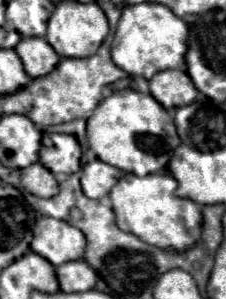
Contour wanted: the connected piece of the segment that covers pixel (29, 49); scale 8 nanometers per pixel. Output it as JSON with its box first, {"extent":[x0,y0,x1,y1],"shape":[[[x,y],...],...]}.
{"extent":[16,38,60,78],"shape":[[[24,38],[18,42],[16,52],[22,58],[24,70],[30,78],[46,76],[60,62],[60,56],[48,48],[48,42],[44,38]]]}

